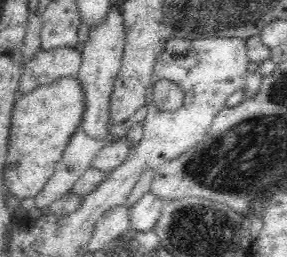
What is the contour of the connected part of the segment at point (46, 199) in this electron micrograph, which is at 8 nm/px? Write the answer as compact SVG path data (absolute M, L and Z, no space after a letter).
M82 125L77 126L77 130L67 142L59 166L55 169L50 181L37 196L34 196L34 206L41 209L69 193L70 186L77 182L79 177L88 169L91 158L99 152L104 144L114 140L116 140L114 137L95 140L87 136Z

